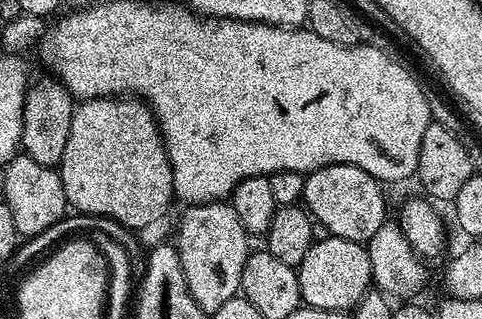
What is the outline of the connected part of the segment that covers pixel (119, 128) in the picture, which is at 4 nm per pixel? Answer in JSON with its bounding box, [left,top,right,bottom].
[60,96,175,228]

